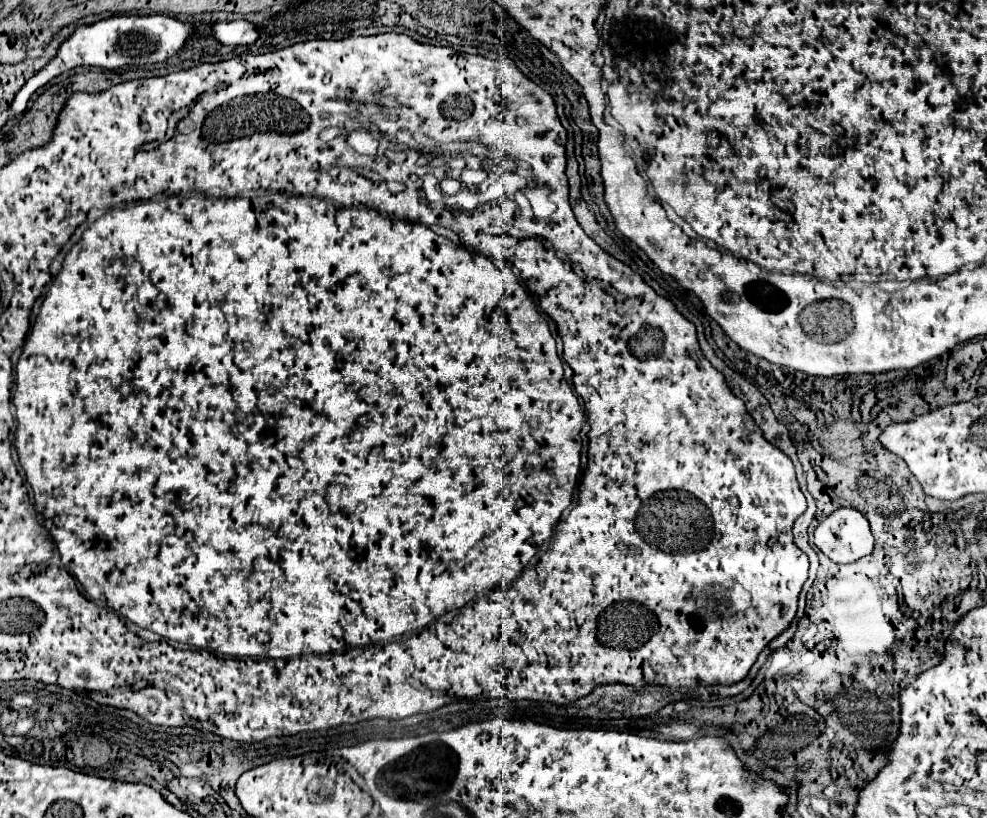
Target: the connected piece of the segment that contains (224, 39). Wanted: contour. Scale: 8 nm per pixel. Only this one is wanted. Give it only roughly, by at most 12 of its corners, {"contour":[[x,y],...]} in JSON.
{"contour":[[247,20],[215,22],[211,34],[221,44],[241,46],[257,40]]}

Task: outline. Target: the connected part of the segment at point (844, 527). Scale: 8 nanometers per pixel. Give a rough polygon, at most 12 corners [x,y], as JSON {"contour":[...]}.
{"contour":[[839,508],[815,528],[815,546],[835,564],[873,552],[859,510]]}

